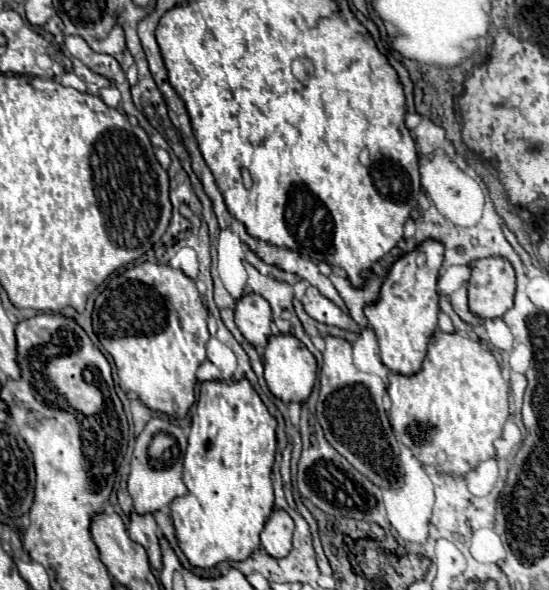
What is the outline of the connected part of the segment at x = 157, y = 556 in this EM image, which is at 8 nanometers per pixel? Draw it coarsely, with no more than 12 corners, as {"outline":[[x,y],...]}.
{"outline":[[152,514],[130,516],[128,534],[162,568],[160,530]]}

